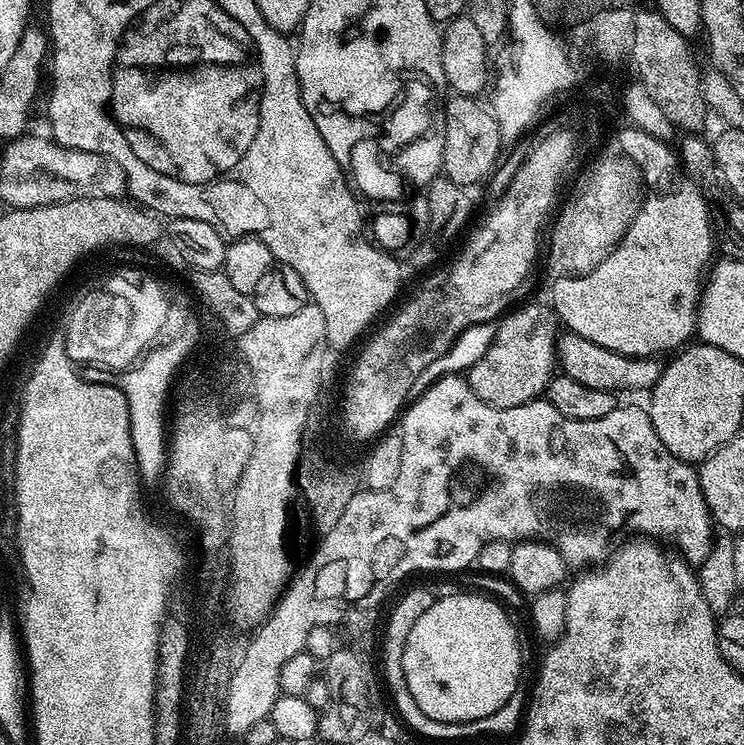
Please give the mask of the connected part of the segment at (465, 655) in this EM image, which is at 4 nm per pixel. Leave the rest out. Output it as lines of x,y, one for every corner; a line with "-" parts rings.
460,592
457,596
444,596
441,600
439,597
433,599
430,610
426,610
426,614
422,614
422,618
418,618
418,622
414,622
414,630
410,630
410,634
406,638
406,646
402,650
402,670
406,678
406,686
410,690
414,702
418,702
418,710
422,710
422,714
447,724
468,724
471,720
486,718
490,714
494,714
494,710
506,706
509,698
521,687
520,640
516,637
516,628
512,625
511,618
504,613
504,608
498,601
487,600
484,596
471,596
468,592

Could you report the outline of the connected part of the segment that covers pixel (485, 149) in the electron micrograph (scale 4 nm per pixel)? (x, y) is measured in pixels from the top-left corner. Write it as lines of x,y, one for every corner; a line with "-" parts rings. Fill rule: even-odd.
451,95
444,104
444,154
443,175
450,177
464,187
486,177
493,168
502,145
500,143
500,127
491,111
482,108
477,99
469,96

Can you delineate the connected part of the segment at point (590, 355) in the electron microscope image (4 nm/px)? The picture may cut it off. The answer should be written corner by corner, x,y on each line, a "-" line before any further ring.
565,331
557,339
556,358
559,371
574,378
574,382
582,382
582,386
594,386
594,390
606,390
613,394
640,392
643,388
644,391
651,390
662,371
659,359
651,356
627,356
621,352
606,350
606,346
598,346
598,342
590,342
569,331

